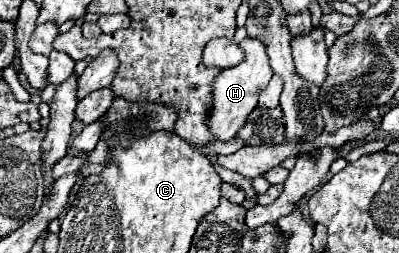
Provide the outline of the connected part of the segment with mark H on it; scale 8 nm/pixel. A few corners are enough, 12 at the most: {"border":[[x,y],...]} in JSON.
{"border":[[246,36],[244,62],[214,82],[208,128],[232,140],[274,74],[266,46]]}

